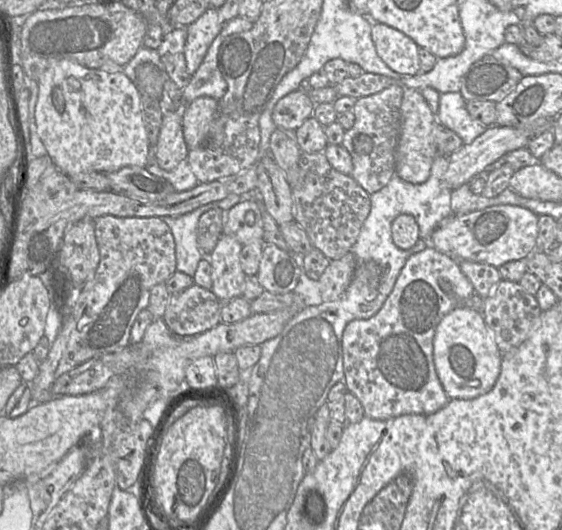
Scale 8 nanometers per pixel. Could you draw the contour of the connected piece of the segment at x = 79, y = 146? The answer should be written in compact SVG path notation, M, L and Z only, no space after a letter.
M72 60L51 64L38 79L35 107L37 132L54 165L68 176L86 172L110 173L123 167L146 167L149 139L141 112L141 94L122 71L108 72L85 67Z

